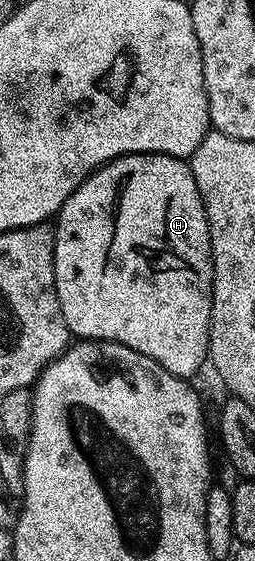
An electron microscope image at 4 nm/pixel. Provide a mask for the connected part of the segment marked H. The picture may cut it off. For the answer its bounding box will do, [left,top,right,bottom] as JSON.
[53,155,215,377]

